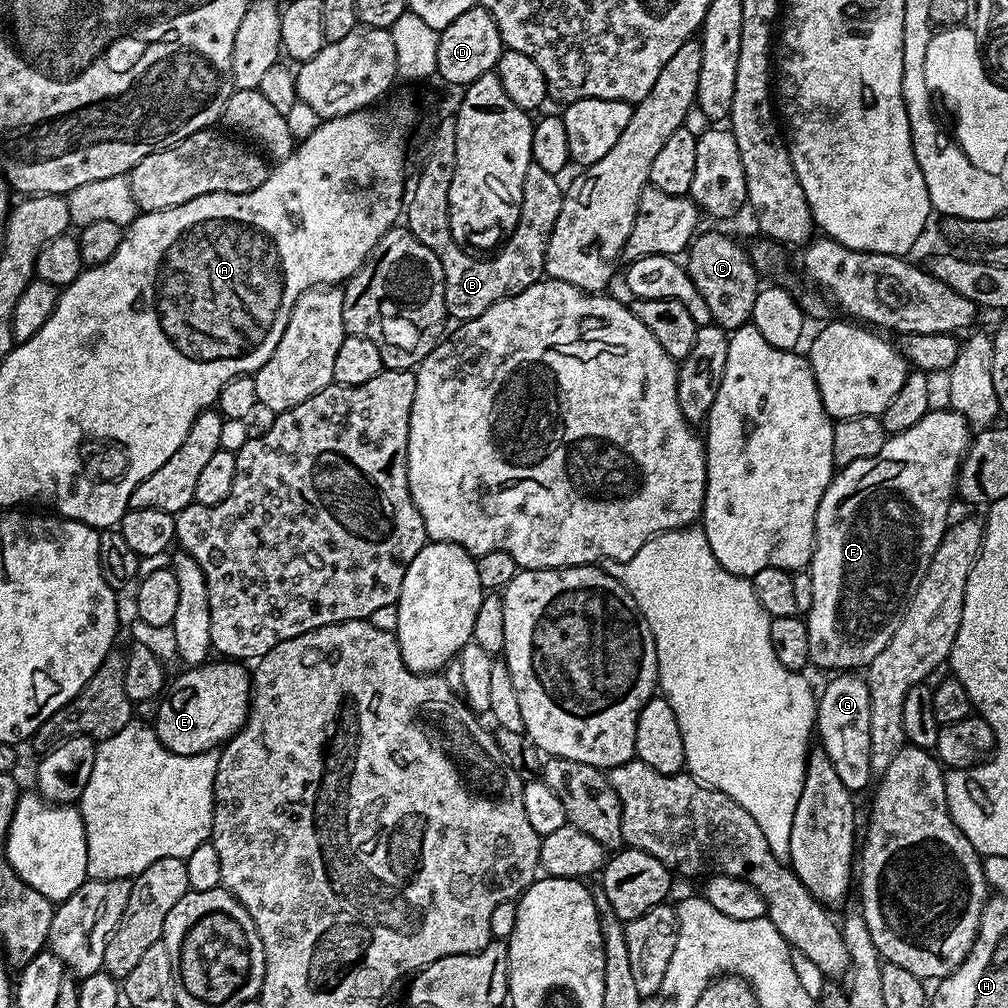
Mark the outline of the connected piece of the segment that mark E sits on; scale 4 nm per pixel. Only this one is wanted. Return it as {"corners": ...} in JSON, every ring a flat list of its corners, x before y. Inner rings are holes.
{"corners":[[216,658,211,662,185,667,176,681,167,685,160,709,156,712,154,727,162,746,179,756,193,756,219,749,235,736,236,731,248,721,248,709,252,703,252,677,243,663,227,658]]}

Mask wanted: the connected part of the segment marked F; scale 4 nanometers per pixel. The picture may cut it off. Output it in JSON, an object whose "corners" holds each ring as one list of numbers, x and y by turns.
{"corners":[[929,410,922,418,922,422,914,422,914,426,910,426,910,430,902,430,889,435,882,450,878,450,878,454,874,454,874,458,858,458,858,462,850,462,850,466,839,469,833,475,826,494,822,494,822,502,818,502,816,541,812,547,810,565,814,582,814,602,810,602,810,610,806,613,808,633,810,634,810,661,813,665,817,664,820,668,836,668,832,670,867,669,868,663,874,658,878,658,878,654,882,654,886,642,890,642,890,638,894,638,894,630,898,630,904,612,908,609,909,602,912,601,913,594,916,593,922,578,928,572,930,558,934,558,934,550,938,550,944,532,950,523,948,511,952,508,952,500,954,501,956,475,961,461,964,460,964,452,970,443,970,425,963,416,951,410,936,411]]}

